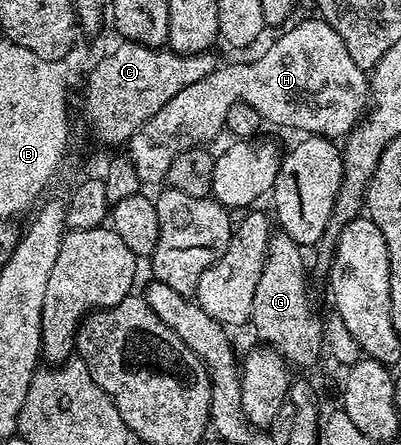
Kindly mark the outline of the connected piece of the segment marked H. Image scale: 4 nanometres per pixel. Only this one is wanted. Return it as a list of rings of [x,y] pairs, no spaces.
[[[319,17],[304,19],[301,23],[293,22],[257,59],[249,63],[232,63],[229,67],[217,66],[202,81],[194,81],[194,85],[186,85],[150,121],[146,121],[132,134],[126,144],[127,158],[136,168],[136,175],[141,184],[156,183],[165,178],[170,163],[179,154],[201,145],[208,145],[219,131],[225,130],[226,113],[230,113],[230,105],[245,103],[260,114],[265,124],[277,123],[280,127],[293,127],[296,131],[304,131],[308,135],[323,135],[333,141],[347,137],[356,124],[364,118],[370,106],[370,79],[365,68],[354,65],[354,57],[342,45],[342,37],[330,29],[330,25]]]

